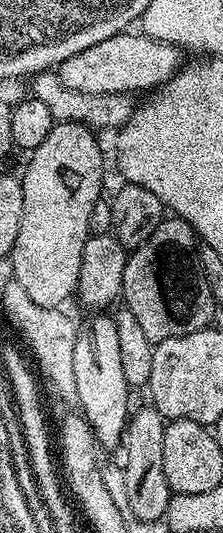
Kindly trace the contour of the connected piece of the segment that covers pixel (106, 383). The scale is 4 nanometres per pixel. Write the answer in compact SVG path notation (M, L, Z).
M95 314L87 325L82 325L77 334L77 344L73 346L73 378L75 379L74 399L79 400L83 407L81 416L91 428L96 441L107 448L120 443L129 419L129 407L127 408L127 395L129 389L125 382L125 374L121 371L121 345L117 342L117 326L115 317L111 314Z

